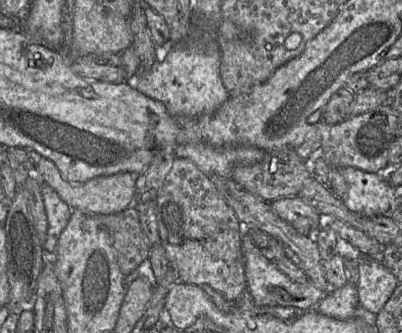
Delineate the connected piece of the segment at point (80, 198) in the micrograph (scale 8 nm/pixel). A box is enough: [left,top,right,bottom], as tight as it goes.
[33,155,138,215]

